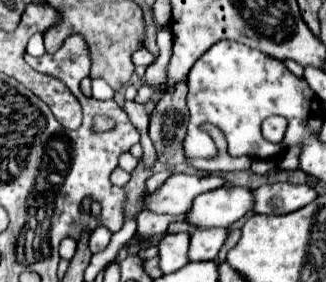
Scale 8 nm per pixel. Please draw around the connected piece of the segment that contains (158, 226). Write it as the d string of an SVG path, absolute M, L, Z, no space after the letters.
M151 210L139 212L139 216L137 216L137 232L143 234L143 236L133 238L131 244L143 242L143 240L147 240L147 238L151 238L151 236L155 236L155 234L163 234L163 232L169 228L169 224L181 222L181 220L185 220L185 218L187 218L186 213L181 214L179 218L171 218L169 214L167 214L167 216L165 216L165 214L155 214L155 212L151 212Z

